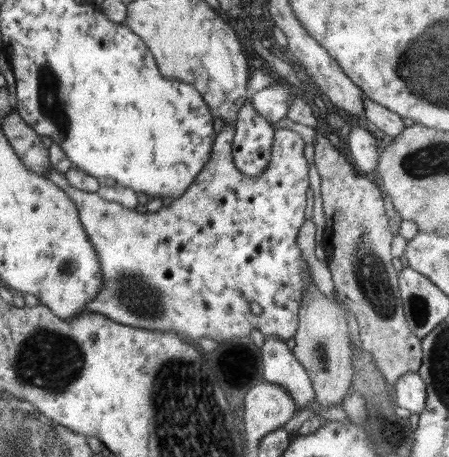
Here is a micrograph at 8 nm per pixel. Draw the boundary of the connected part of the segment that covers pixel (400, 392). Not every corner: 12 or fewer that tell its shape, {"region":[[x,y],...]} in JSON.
{"region":[[416,372],[396,380],[396,404],[420,414],[426,383]]}

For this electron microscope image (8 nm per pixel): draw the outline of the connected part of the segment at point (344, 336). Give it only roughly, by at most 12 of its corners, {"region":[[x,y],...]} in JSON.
{"region":[[310,272],[293,356],[318,404],[350,392],[352,342],[339,303]]}

